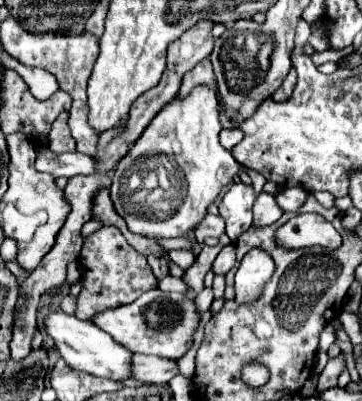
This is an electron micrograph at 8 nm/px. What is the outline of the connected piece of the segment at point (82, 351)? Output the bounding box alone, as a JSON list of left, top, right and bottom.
[45,312,133,380]

